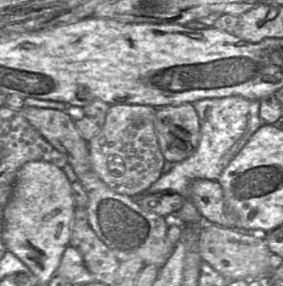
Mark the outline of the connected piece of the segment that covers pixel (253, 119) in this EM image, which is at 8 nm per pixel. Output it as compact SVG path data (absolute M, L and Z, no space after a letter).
M242 96L223 98L205 98L193 103L200 121L200 140L195 152L183 161L177 162L172 169L160 176L145 191L133 196L136 203L158 192L174 191L184 197L182 207L175 212L185 225L203 225L204 218L190 200L190 185L197 179L217 180L223 170L238 155L252 135L264 124L260 118L260 100L247 99Z

